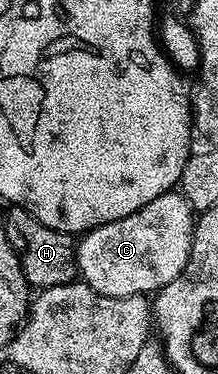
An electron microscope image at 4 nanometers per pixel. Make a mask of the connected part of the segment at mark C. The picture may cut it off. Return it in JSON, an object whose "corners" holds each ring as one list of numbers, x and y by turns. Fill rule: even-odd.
{"corners":[[179,191,150,199,134,215,100,225,83,234,76,246,79,280,104,297,152,295,184,272,190,259,194,210]]}

